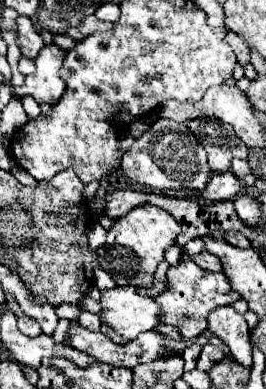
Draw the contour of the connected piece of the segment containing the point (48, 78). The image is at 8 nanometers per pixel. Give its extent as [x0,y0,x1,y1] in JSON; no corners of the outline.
[16,44,66,104]

